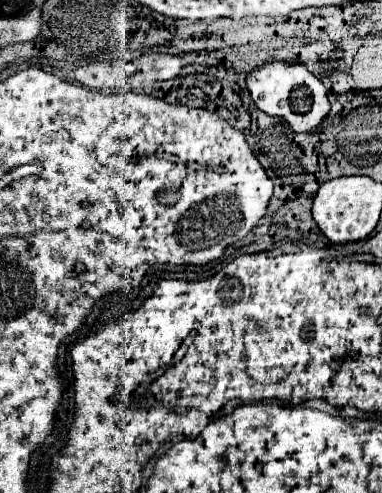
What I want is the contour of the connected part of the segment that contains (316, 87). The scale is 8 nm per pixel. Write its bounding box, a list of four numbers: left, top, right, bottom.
[246,61,330,133]

